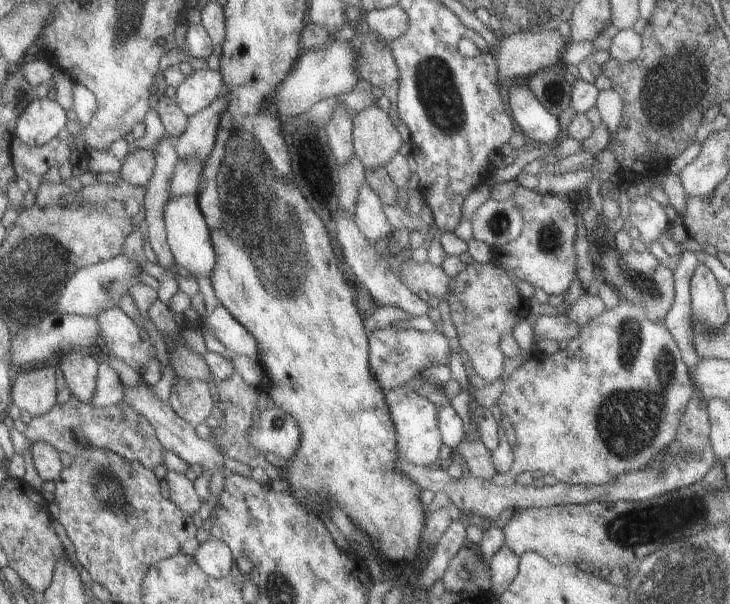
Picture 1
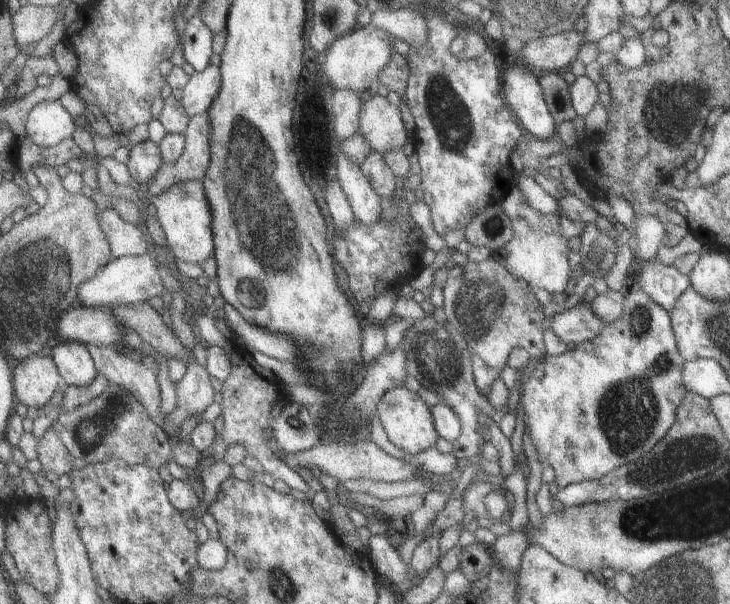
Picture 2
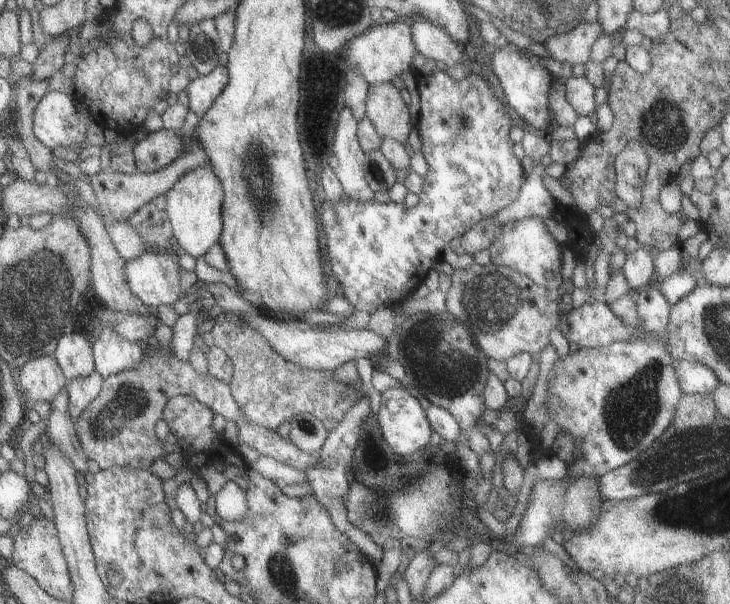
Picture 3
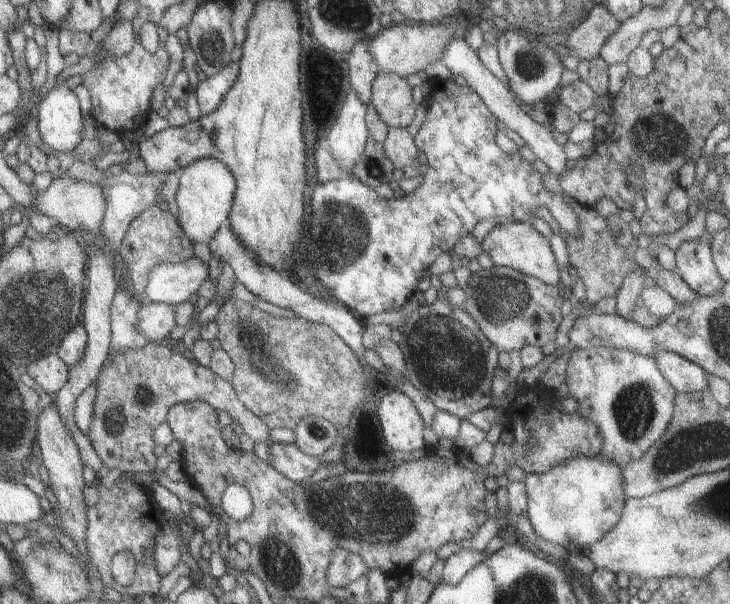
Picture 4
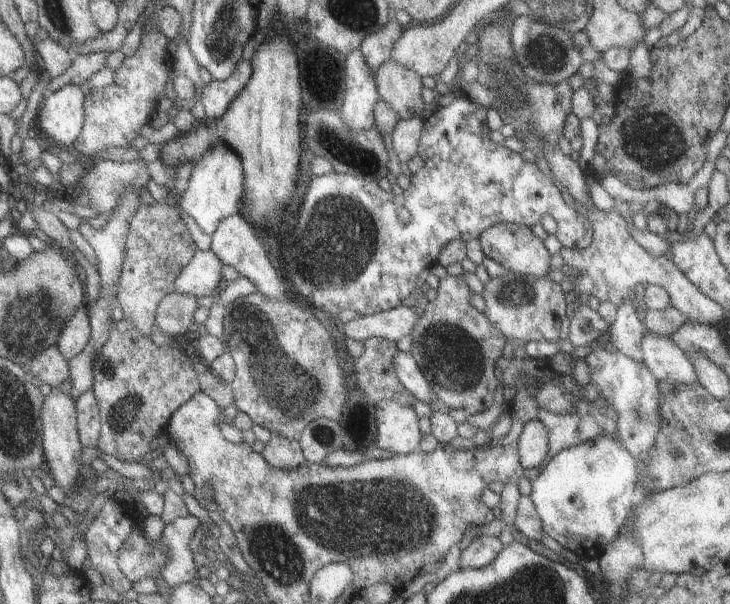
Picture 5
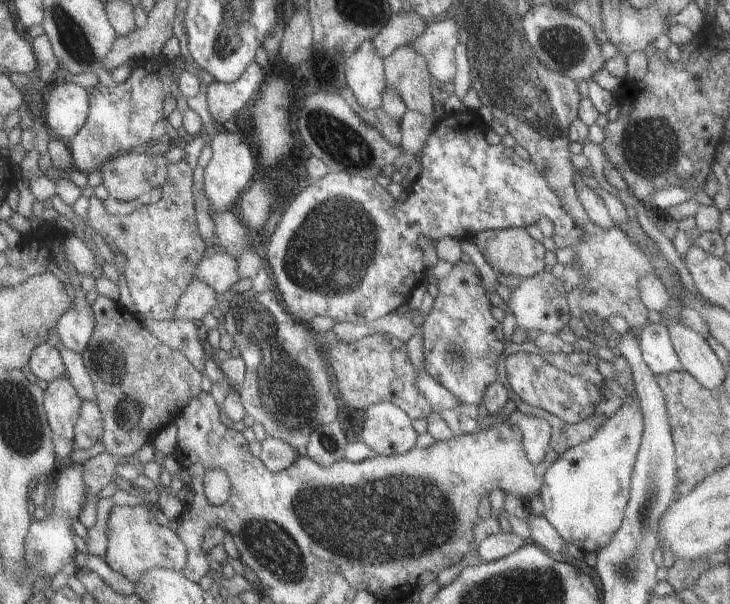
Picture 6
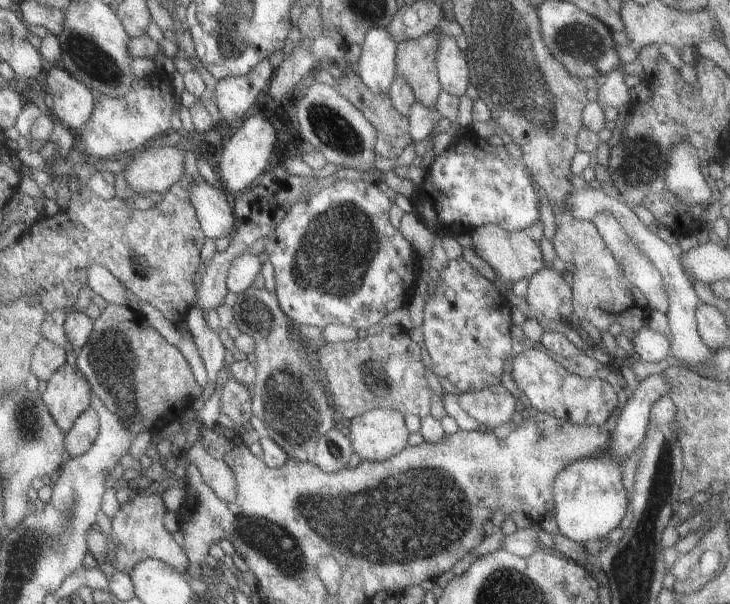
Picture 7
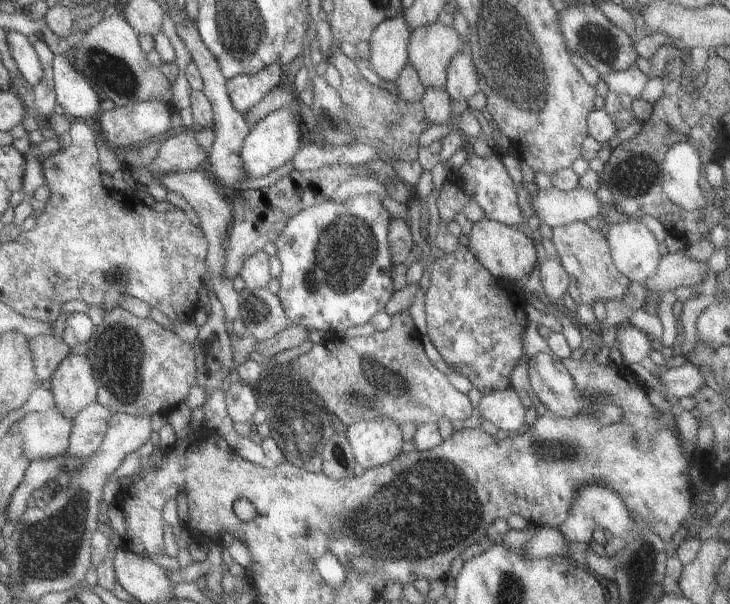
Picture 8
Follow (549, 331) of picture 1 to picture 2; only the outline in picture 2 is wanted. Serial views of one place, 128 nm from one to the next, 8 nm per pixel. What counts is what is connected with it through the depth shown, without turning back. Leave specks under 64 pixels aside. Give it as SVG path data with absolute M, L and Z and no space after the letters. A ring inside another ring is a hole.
M574 301L564 307L561 313L555 314L547 321L547 327L565 343L580 344L594 340L604 322L594 316L588 302Z

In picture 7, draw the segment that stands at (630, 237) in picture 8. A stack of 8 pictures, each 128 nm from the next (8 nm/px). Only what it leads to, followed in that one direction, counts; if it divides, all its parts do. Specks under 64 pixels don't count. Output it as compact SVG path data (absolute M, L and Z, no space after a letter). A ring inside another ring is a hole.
M605 211L597 212L591 219L600 237L604 240L608 249L621 262L628 281L642 294L651 311L660 311L662 314L667 310L667 295L665 294L662 276L658 273L655 265L648 261L629 241L622 231L620 224Z

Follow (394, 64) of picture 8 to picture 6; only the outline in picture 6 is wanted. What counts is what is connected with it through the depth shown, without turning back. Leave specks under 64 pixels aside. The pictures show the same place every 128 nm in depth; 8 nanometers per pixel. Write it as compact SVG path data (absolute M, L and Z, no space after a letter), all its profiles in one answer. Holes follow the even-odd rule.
M369 41L346 56L346 84L352 90L356 104L363 110L376 111L386 89L383 60L374 53Z

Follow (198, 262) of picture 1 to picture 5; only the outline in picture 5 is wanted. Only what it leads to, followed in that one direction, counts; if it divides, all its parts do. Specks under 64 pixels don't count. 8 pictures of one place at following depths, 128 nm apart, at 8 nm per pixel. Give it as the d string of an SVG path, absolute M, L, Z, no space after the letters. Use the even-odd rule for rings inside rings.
M220 144L211 149L194 167L189 186L181 198L181 208L196 220L202 232L213 237L223 219L239 212L244 178L240 158Z

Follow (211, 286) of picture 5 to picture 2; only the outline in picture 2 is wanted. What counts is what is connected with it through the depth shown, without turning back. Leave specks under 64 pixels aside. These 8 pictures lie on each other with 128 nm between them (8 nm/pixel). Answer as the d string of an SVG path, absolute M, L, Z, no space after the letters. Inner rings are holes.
M149 254L128 255L113 259L94 278L86 280L78 290L78 303L84 307L114 309L118 304L146 304L152 297L166 293L158 264Z

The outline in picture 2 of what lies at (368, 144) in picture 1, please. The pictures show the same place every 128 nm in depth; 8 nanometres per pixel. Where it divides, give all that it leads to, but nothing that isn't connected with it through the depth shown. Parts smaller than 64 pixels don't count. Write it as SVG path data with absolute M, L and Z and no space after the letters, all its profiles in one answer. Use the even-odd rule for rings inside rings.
M377 93L363 103L357 132L372 151L382 155L388 150L401 150L410 138L399 108Z

